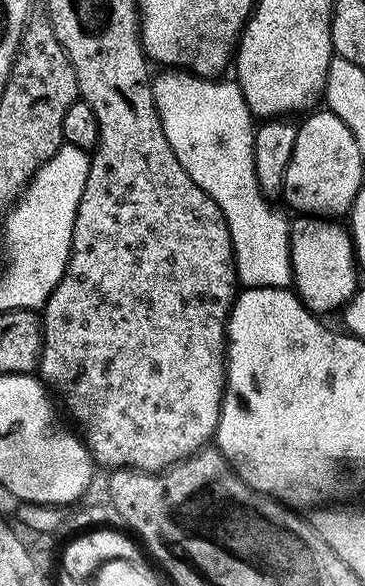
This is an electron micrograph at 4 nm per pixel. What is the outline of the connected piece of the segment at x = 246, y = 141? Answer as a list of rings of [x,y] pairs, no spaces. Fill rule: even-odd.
[[[166,70],[163,76],[152,80],[154,101],[164,134],[184,170],[220,206],[230,231],[230,242],[234,251],[234,270],[243,285],[252,288],[289,289],[293,281],[293,266],[290,265],[289,219],[282,217],[273,208],[271,201],[262,195],[256,182],[256,170],[252,162],[254,149],[255,117],[251,116],[244,102],[244,94],[233,79],[203,78],[186,70]]]

